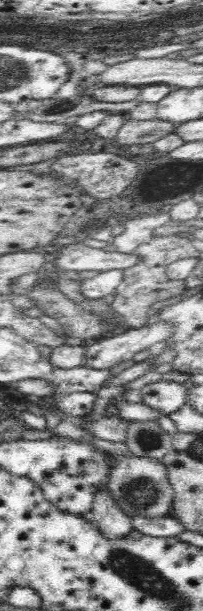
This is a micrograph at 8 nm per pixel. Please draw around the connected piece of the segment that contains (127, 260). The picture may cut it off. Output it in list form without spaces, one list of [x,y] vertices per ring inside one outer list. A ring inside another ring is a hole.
[[[71,244],[61,250],[57,264],[61,270],[83,272],[83,270],[127,270],[141,262],[141,257],[134,254],[123,254],[117,250],[112,252],[103,249],[89,248],[85,244]]]

